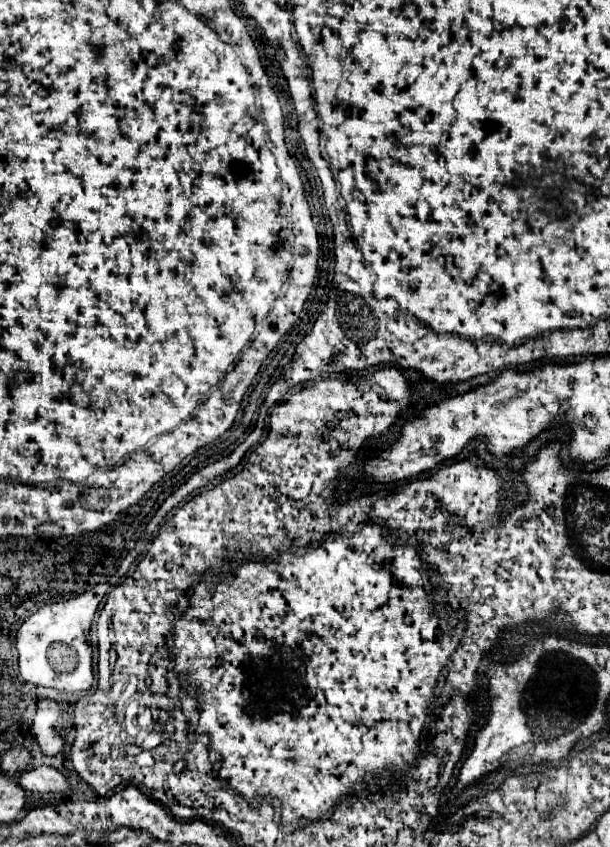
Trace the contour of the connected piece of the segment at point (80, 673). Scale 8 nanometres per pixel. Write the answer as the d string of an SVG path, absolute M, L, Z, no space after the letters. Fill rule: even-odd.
M87 591L67 601L57 601L41 607L19 627L15 637L15 647L19 655L19 673L25 681L41 687L53 687L63 693L91 689L93 651L89 645L89 631L99 601L101 601L99 595ZM51 643L63 643L63 645L51 645Z

